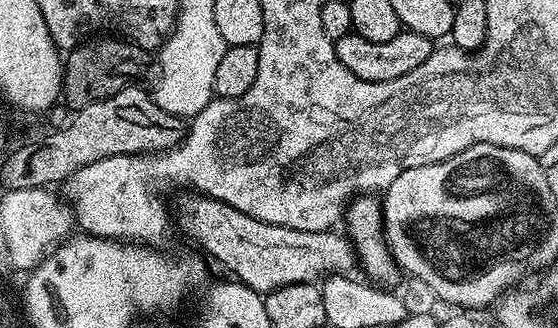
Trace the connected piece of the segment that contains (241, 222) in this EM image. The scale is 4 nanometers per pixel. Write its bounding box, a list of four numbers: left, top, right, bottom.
[176,194,356,294]

